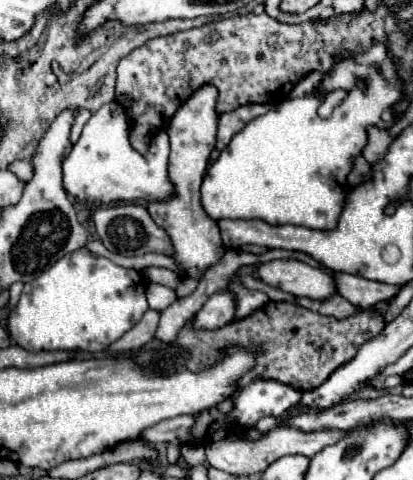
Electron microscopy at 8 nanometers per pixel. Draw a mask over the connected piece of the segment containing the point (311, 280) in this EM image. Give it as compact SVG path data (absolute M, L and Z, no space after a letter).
M299 260L261 262L253 270L253 276L297 298L307 296L313 300L325 300L335 294L333 284L329 284L329 274Z

